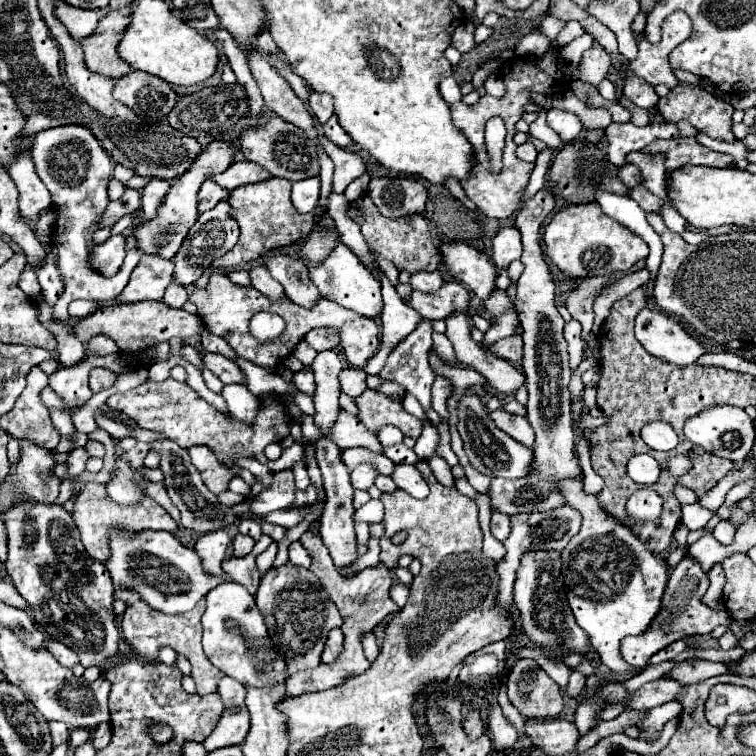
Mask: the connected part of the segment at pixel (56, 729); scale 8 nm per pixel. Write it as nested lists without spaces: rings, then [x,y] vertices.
[[[49,722],[49,728],[51,728],[51,736],[53,736],[53,746],[65,744],[69,740],[69,728],[65,724]]]

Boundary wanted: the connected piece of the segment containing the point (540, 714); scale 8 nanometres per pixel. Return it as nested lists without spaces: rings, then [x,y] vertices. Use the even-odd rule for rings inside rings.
[[[517,660],[507,676],[507,696],[525,720],[551,720],[563,710],[561,688],[531,660]]]

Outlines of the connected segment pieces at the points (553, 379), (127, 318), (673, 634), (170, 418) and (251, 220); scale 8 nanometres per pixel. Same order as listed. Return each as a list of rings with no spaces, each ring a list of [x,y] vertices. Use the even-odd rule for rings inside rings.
[[[539,190],[519,212],[515,218],[515,226],[523,238],[523,256],[521,262],[525,270],[517,280],[517,298],[515,310],[521,320],[523,328],[523,372],[525,372],[525,386],[529,390],[527,402],[527,420],[535,430],[535,444],[533,444],[533,464],[531,472],[525,478],[507,480],[507,478],[493,478],[489,486],[491,508],[501,510],[507,516],[519,512],[547,512],[551,508],[565,506],[565,496],[557,490],[559,480],[581,480],[583,472],[577,464],[575,456],[575,430],[573,430],[573,412],[571,412],[571,396],[569,396],[569,352],[567,342],[563,338],[563,318],[555,306],[555,282],[551,280],[549,268],[543,260],[543,252],[539,246],[539,228],[545,216],[553,210],[555,200],[549,196],[549,190]]]
[[[143,300],[143,302],[133,302],[133,304],[115,304],[115,306],[99,308],[95,314],[81,318],[73,332],[75,332],[75,338],[81,340],[83,344],[89,342],[97,334],[105,334],[117,342],[121,352],[137,354],[137,352],[149,352],[149,344],[153,342],[169,342],[171,338],[185,340],[195,334],[201,334],[201,328],[199,328],[195,314],[171,308],[165,302]]]
[[[683,558],[677,568],[671,572],[669,576],[669,584],[665,588],[663,600],[661,600],[661,610],[655,616],[651,628],[639,636],[627,636],[625,640],[621,640],[621,656],[625,662],[629,662],[635,668],[645,668],[647,660],[659,652],[661,648],[665,648],[669,642],[675,642],[679,638],[685,636],[695,636],[695,634],[709,634],[713,632],[715,626],[725,624],[729,626],[731,616],[727,612],[717,612],[711,610],[705,602],[703,596],[709,588],[709,578],[707,574],[701,570],[699,562],[693,558]]]
[[[167,378],[163,382],[143,382],[129,392],[113,394],[107,400],[107,406],[121,410],[129,418],[133,418],[139,428],[165,434],[181,448],[191,448],[193,444],[209,446],[215,452],[217,460],[227,468],[235,466],[235,456],[255,458],[265,450],[265,446],[281,442],[285,436],[289,436],[289,428],[293,424],[293,418],[287,416],[287,406],[285,402],[281,402],[281,396],[277,392],[259,396],[257,416],[251,424],[245,424],[227,412],[223,414],[215,410],[209,402],[201,400],[201,396],[193,388],[187,388],[187,384],[175,382],[173,378]]]
[[[269,178],[269,180],[263,180],[263,182],[245,184],[245,186],[231,190],[229,202],[231,202],[231,208],[233,208],[233,218],[239,222],[239,228],[241,228],[239,242],[225,256],[217,258],[213,264],[210,264],[193,286],[195,288],[204,287],[208,283],[208,276],[211,276],[213,270],[223,272],[223,270],[243,266],[245,262],[255,260],[263,252],[269,252],[269,250],[275,250],[279,246],[287,246],[293,240],[305,238],[313,230],[315,218],[313,218],[312,213],[299,214],[293,208],[289,194],[291,194],[291,182],[285,180],[285,178]]]

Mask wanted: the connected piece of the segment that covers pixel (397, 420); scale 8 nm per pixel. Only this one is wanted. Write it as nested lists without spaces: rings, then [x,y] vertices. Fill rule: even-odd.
[[[365,390],[355,398],[355,406],[359,408],[359,422],[373,434],[377,434],[383,426],[397,426],[405,436],[417,440],[421,436],[421,420],[415,416],[407,416],[401,404],[391,402],[385,394],[375,390]]]

